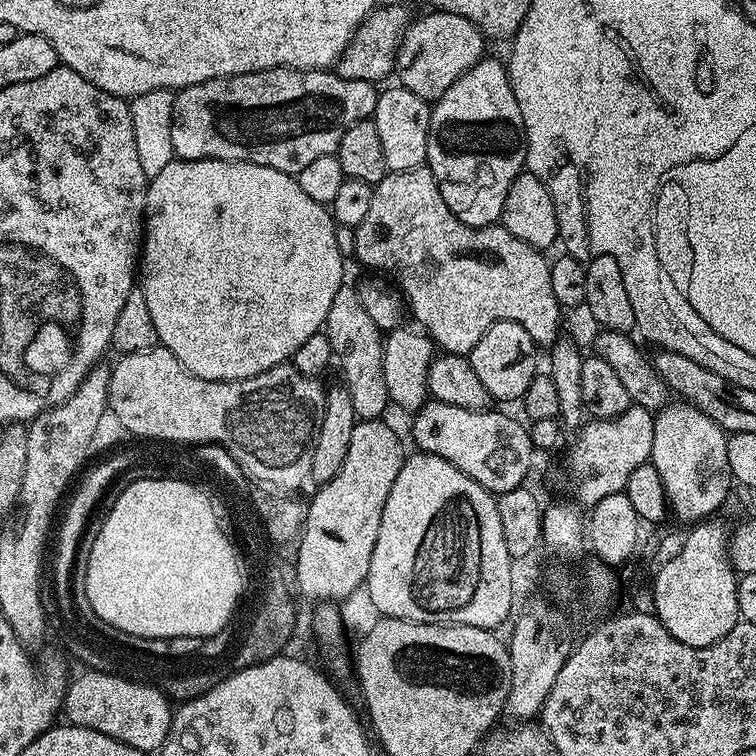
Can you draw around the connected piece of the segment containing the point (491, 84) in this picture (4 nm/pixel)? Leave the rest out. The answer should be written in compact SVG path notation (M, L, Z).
M491 58L479 60L473 68L466 70L466 74L462 74L462 78L458 78L458 82L454 82L454 86L450 86L450 90L446 90L446 94L442 94L440 100L435 101L431 105L431 109L432 117L430 118L426 167L434 174L434 178L438 182L438 190L442 194L446 206L450 206L452 213L466 226L470 226L471 228L487 228L495 225L502 214L502 206L506 206L506 190L510 190L510 182L514 182L514 178L525 171L528 158L528 150L524 143L522 110L518 110L518 98L514 98L514 90L510 90L510 78L508 77L507 67L501 61L499 64L498 61L491 60Z

